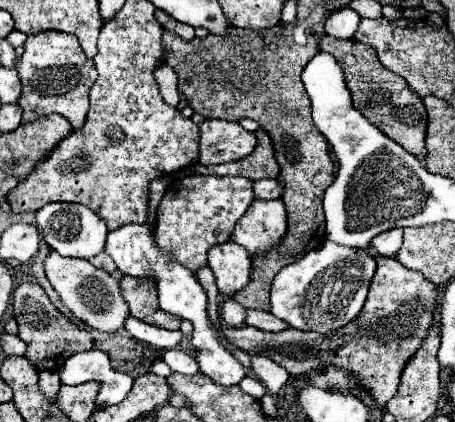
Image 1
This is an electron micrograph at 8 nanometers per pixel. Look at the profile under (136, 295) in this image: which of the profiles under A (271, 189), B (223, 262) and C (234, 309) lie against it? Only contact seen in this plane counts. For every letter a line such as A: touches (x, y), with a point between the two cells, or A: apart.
A: apart
B: apart
C: apart

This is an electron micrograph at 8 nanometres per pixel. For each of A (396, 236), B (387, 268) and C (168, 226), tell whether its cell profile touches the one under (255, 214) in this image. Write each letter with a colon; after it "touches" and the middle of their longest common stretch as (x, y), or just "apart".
A: apart
B: apart
C: touches (240, 218)

